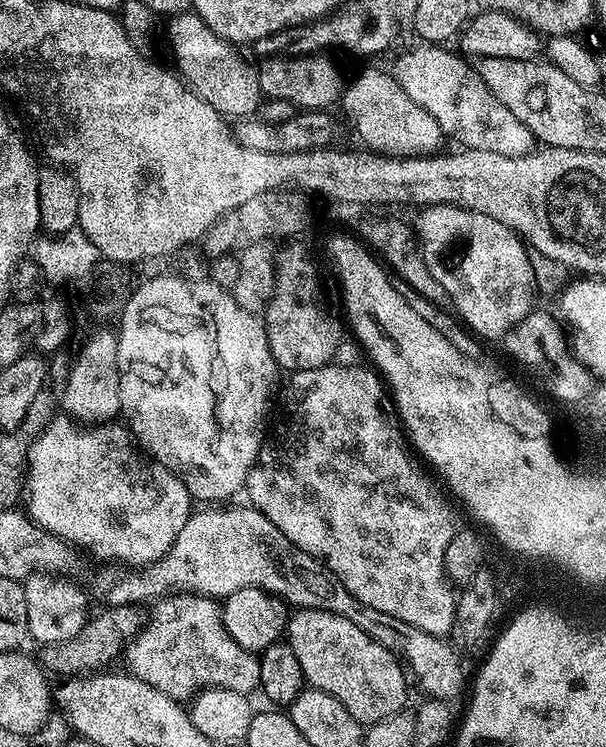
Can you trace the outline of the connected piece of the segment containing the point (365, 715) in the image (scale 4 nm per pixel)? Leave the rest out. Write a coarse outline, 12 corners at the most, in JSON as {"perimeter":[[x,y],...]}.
{"perimeter":[[322,607],[289,615],[305,681],[362,726],[405,707],[395,651]]}

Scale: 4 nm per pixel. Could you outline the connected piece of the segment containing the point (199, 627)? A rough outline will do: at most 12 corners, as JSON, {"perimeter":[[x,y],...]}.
{"perimeter":[[213,597],[151,605],[127,671],[177,702],[260,687]]}

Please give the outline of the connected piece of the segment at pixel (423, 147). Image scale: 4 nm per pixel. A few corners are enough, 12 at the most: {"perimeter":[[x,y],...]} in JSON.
{"perimeter":[[387,71],[347,81],[344,112],[373,152],[436,154],[438,122]]}

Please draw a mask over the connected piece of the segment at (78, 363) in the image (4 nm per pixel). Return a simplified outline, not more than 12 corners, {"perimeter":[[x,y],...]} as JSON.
{"perimeter":[[117,333],[76,352],[62,408],[77,422],[121,415]]}

